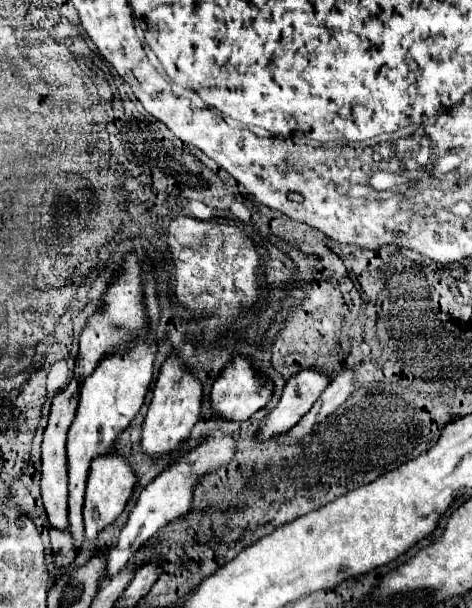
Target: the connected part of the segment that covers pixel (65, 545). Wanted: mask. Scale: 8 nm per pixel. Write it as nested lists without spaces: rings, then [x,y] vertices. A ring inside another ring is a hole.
[[[50,528],[50,542],[52,542],[52,548],[62,548],[62,552],[56,554],[56,564],[60,568],[64,568],[70,562],[74,562],[78,548],[76,548],[76,542],[74,542],[70,532],[62,532],[62,530],[56,530],[56,528]]]

